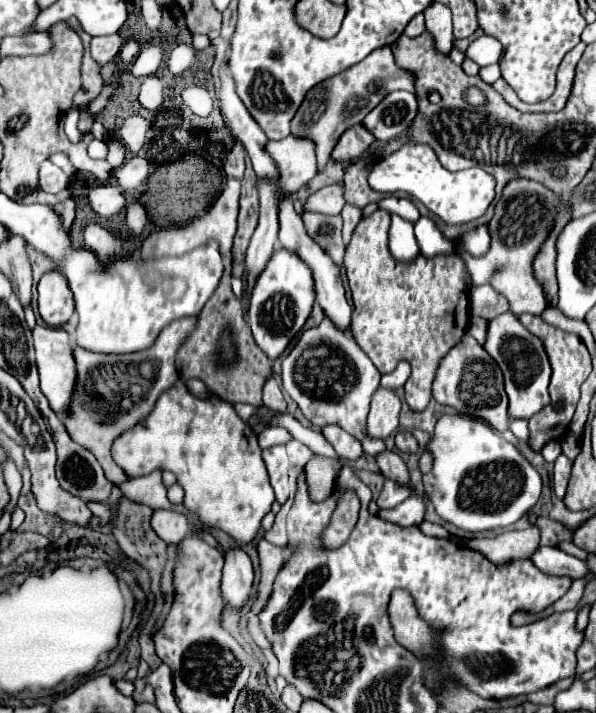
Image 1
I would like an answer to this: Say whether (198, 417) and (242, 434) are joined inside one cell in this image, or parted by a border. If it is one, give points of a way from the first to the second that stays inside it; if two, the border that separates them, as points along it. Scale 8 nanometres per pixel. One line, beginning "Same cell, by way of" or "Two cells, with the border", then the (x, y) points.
Same cell, by way of (232, 440)

